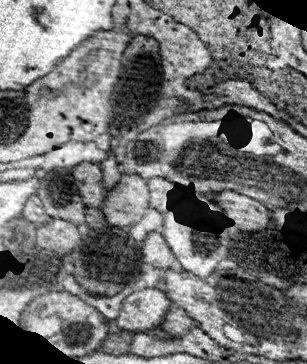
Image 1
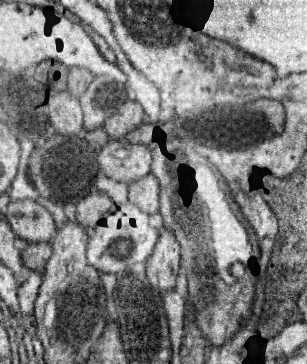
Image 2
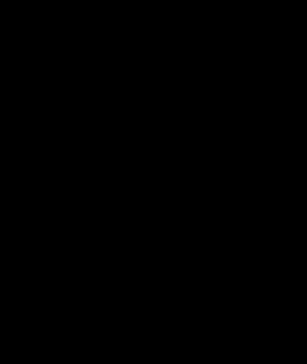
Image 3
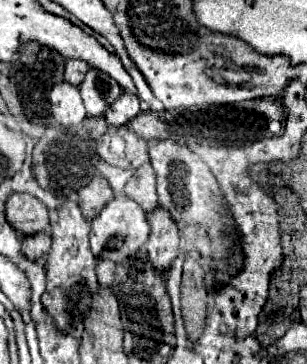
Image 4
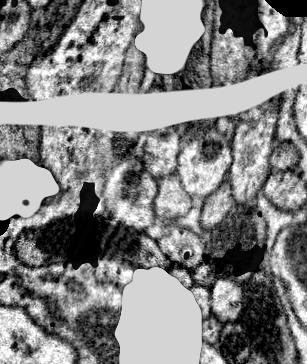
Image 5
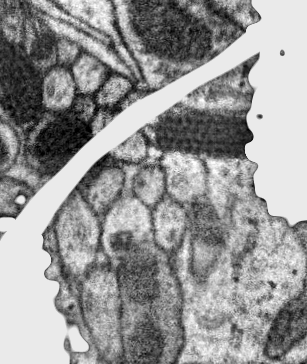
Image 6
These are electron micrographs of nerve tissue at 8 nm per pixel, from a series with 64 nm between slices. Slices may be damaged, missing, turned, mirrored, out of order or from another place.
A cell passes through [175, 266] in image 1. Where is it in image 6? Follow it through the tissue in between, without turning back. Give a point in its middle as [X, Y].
[105, 189]

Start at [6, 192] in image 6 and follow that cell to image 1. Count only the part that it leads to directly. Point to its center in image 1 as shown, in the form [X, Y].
[146, 309]

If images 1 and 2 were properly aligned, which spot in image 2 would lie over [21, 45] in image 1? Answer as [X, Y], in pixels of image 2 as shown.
[223, 5]

